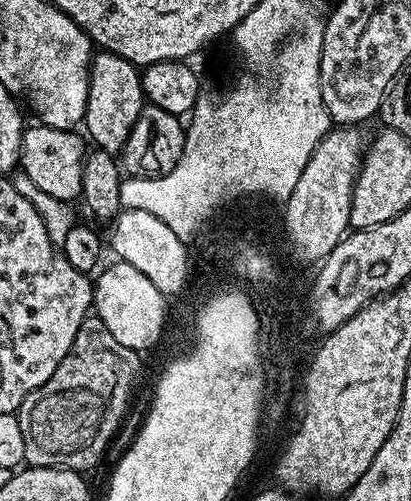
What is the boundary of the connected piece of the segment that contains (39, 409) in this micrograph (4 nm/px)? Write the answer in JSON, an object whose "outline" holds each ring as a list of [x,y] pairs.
{"outline":[[[87,316],[72,340],[72,348],[60,360],[56,372],[27,396],[17,410],[20,432],[24,432],[24,456],[31,466],[58,466],[61,470],[87,472],[102,458],[110,437],[118,430],[118,421],[130,398],[130,385],[138,370],[139,351],[124,348],[96,316]]]}

